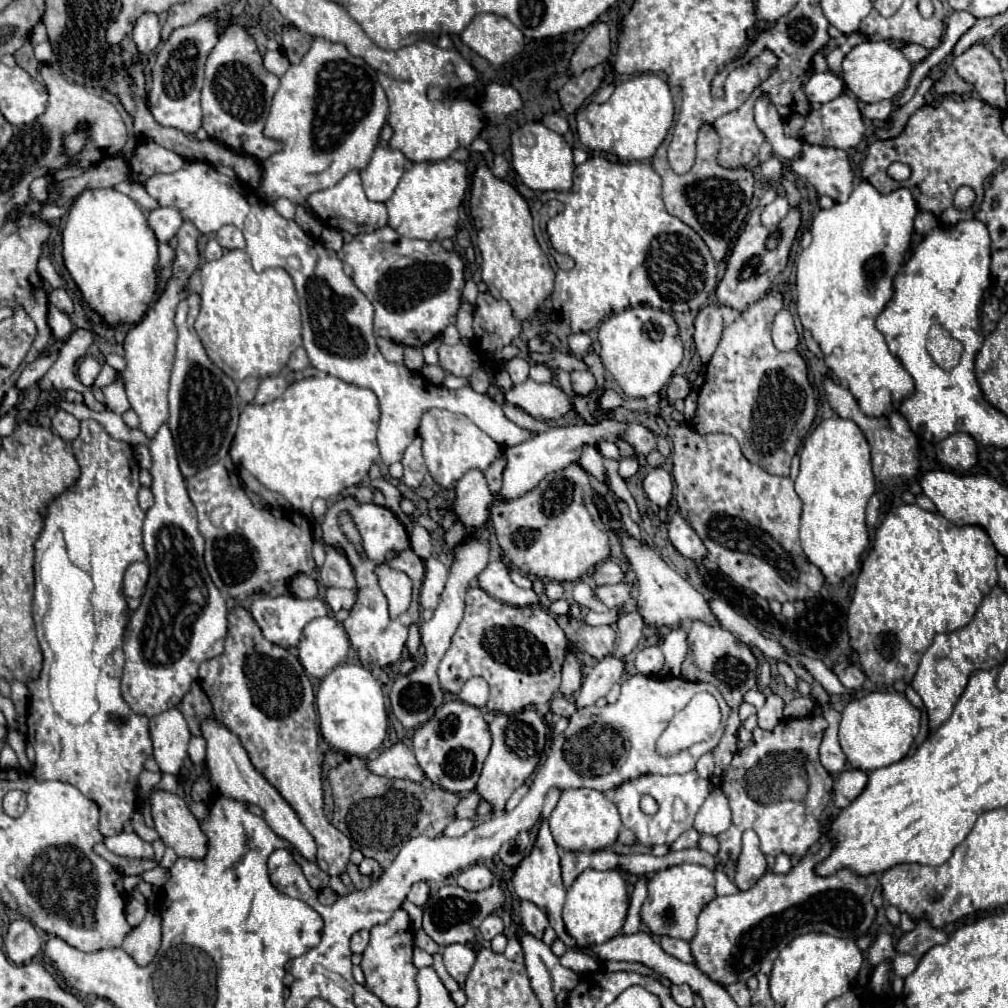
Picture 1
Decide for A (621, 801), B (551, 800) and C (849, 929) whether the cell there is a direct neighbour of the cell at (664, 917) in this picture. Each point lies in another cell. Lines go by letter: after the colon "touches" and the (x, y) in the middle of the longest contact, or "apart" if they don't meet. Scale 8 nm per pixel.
A: apart
B: apart
C: touches (698, 917)

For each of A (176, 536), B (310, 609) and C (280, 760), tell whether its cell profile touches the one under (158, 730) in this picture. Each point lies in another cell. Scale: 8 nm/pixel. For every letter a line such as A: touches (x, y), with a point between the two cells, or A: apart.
A: touches (161, 711)
B: apart
C: apart

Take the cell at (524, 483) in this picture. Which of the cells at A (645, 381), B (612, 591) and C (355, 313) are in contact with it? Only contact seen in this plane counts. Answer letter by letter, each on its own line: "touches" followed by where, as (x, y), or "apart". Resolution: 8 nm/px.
A: apart
B: apart
C: touches (518, 444)

